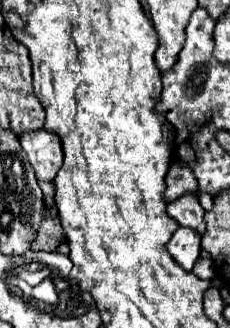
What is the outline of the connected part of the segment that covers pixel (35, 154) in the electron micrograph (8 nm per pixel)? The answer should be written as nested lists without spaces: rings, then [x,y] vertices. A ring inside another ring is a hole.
[[[40,129],[40,131],[26,131],[18,139],[30,159],[30,165],[36,171],[36,177],[52,181],[62,163],[62,145],[58,135]]]

